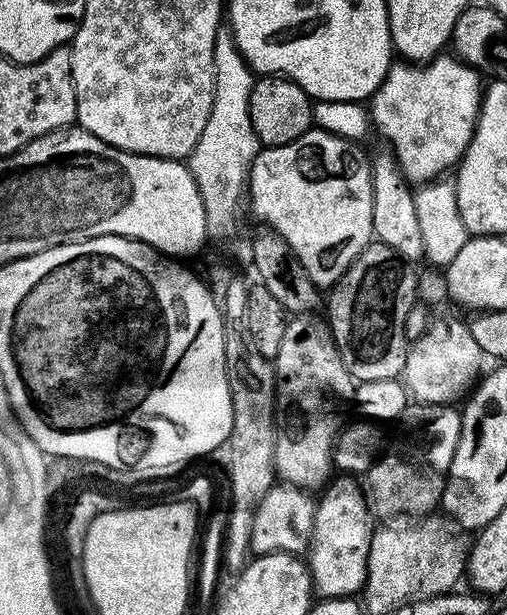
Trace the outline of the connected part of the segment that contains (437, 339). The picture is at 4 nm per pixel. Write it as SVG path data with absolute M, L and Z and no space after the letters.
M439 319L430 324L429 328L410 344L407 363L404 365L402 380L405 382L410 396L418 403L424 405L453 405L460 402L477 383L482 374L485 356L479 349L479 343L472 338L468 324L463 320Z

